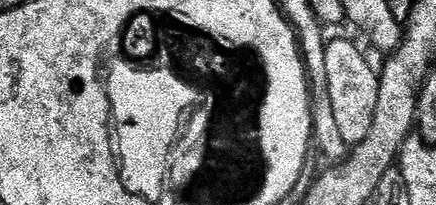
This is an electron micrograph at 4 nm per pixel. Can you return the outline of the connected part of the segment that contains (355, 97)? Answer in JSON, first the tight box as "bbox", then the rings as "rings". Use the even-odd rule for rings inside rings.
{"bbox":[325,37,379,144],"rings":[[[331,37],[326,43],[325,56],[332,116],[336,116],[336,124],[344,141],[347,144],[357,144],[364,140],[364,136],[368,136],[372,128],[372,120],[376,116],[379,71],[373,70],[369,60],[362,55],[361,48],[346,38]]]}

